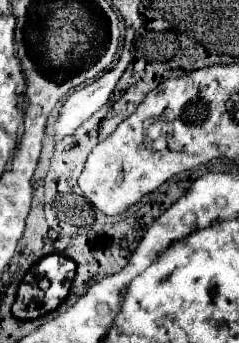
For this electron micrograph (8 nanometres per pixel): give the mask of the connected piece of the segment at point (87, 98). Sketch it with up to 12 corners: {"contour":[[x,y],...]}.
{"contour":[[107,72],[75,90],[55,124],[57,140],[75,132],[103,104],[119,80]]}

